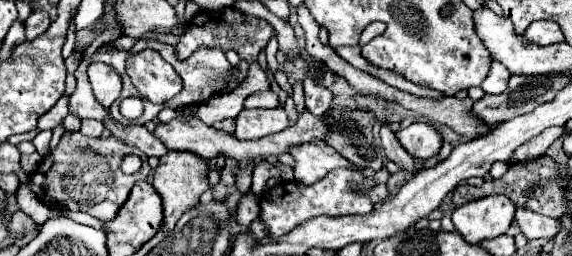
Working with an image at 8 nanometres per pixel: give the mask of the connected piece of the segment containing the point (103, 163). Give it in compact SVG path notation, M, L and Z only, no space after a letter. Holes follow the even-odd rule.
M64 132L56 150L52 150L40 166L28 176L28 186L36 198L46 206L62 206L66 210L80 210L92 214L94 218L108 222L114 220L118 208L128 200L132 186L138 180L146 180L150 166L146 156L132 146L122 144L118 138L88 138L80 132ZM136 154L142 158L142 170L136 174L124 174L120 162L124 156Z

